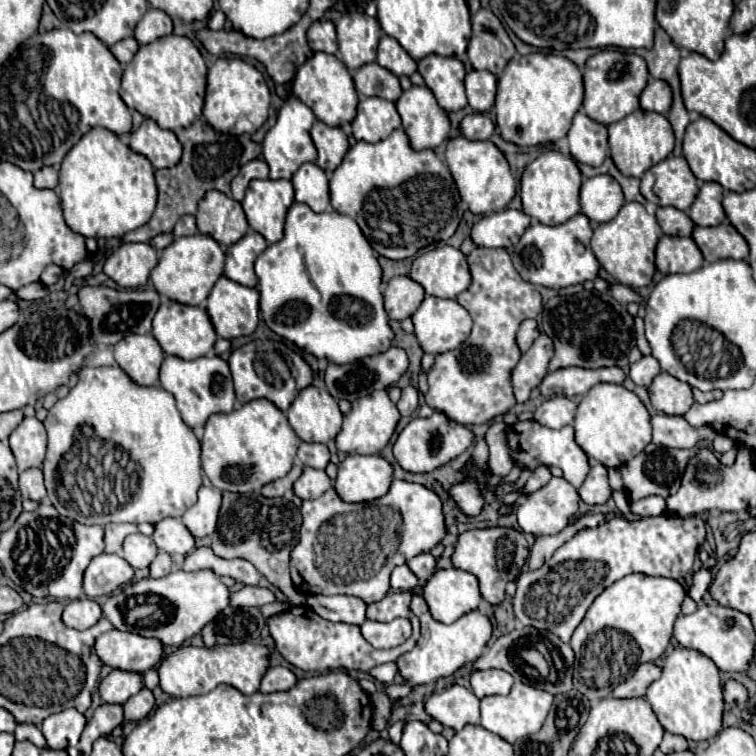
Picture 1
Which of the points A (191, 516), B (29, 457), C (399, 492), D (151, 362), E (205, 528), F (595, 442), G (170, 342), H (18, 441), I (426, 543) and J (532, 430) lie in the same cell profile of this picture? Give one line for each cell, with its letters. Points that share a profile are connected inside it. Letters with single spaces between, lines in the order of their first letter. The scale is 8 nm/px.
A E
B H
C I
D
F
G
J

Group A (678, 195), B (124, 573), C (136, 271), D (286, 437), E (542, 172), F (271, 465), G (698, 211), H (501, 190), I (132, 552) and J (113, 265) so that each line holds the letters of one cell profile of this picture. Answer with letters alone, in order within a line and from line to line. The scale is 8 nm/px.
A
B
C J
D F
E
G
H
I

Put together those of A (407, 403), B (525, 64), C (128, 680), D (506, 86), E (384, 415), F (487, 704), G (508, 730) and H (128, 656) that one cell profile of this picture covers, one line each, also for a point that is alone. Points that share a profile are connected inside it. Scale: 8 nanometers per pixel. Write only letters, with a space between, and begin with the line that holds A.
A
B D
C
E
F G
H

